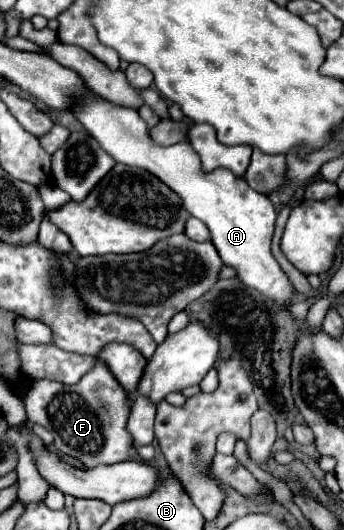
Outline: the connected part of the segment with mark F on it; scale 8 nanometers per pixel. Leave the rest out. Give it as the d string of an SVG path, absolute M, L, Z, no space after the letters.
M97 362L95 368L75 386L33 380L31 390L25 396L25 408L29 422L41 424L55 436L53 444L57 452L81 460L85 468L123 462L131 456L131 436L125 430L129 400L103 362Z

